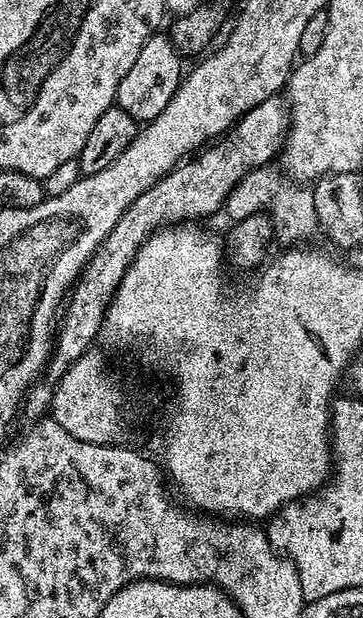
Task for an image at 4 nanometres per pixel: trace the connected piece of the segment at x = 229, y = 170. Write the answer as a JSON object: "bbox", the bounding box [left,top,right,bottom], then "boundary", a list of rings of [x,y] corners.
{"bbox":[47,96,291,384],"boundary":[[[274,96],[255,104],[241,117],[232,130],[219,141],[206,147],[201,153],[182,161],[170,174],[164,174],[131,208],[119,216],[119,224],[111,228],[107,240],[91,256],[91,260],[81,269],[76,285],[70,289],[63,306],[63,317],[55,331],[53,353],[49,356],[47,378],[53,384],[61,378],[88,350],[94,349],[97,333],[105,326],[105,314],[113,303],[115,292],[139,248],[156,230],[170,224],[189,224],[194,220],[205,220],[216,210],[224,207],[233,189],[257,167],[272,163],[285,145],[285,133],[289,131],[291,111],[286,99]]]}

